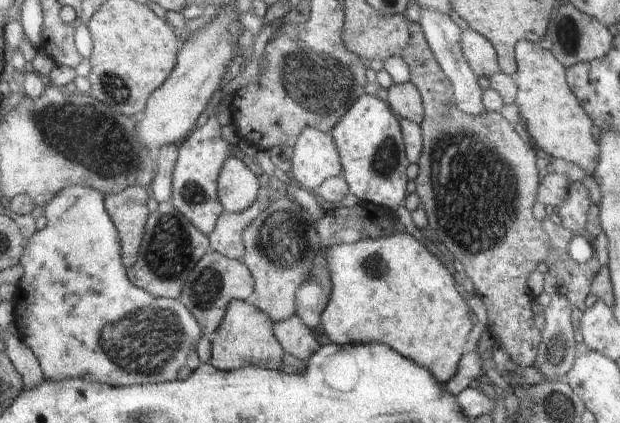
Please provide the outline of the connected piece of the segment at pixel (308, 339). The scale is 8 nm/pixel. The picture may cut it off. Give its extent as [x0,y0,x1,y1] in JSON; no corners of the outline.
[273,314,321,360]

